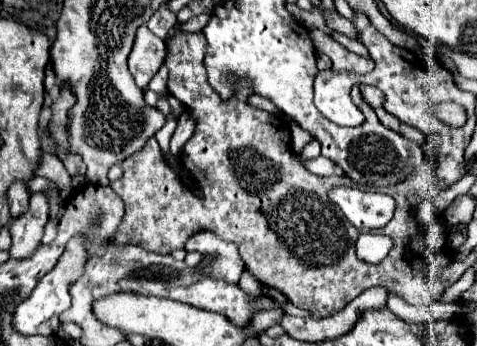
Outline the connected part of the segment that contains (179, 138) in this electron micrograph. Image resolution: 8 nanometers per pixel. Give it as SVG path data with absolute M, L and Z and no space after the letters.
M184 111L182 113L177 128L170 140L170 151L177 157L180 158L181 151L183 149L186 141L192 136L194 132L194 127L196 122L194 118L188 113L188 111Z

